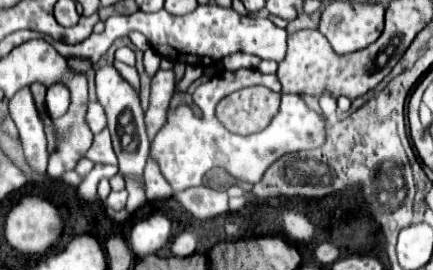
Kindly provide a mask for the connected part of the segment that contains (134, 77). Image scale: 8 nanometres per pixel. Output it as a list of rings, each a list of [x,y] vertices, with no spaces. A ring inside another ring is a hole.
[[[114,60],[114,67],[118,70],[121,76],[140,93],[140,77],[135,67],[120,66],[120,62]]]

